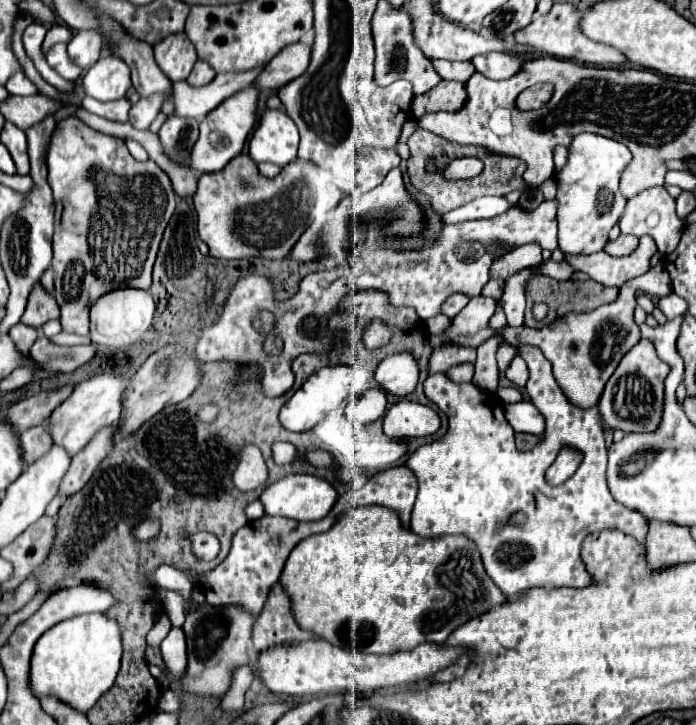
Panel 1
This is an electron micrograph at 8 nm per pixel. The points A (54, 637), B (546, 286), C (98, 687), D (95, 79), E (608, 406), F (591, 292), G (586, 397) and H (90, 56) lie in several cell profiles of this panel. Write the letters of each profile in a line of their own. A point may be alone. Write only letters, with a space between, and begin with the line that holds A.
A C
B F
D
E
G
H

